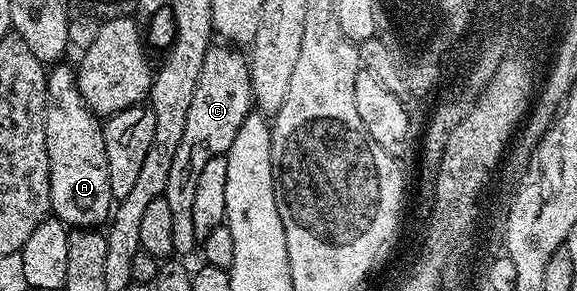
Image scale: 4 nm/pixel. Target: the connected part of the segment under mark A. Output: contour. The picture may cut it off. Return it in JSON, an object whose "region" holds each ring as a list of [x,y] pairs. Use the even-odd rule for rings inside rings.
{"region":[[[59,62],[49,69],[46,77],[46,149],[50,163],[50,211],[71,229],[98,228],[105,225],[112,215],[115,203],[108,186],[108,154],[104,150],[103,121],[84,102],[78,89],[78,74],[66,62]]]}

